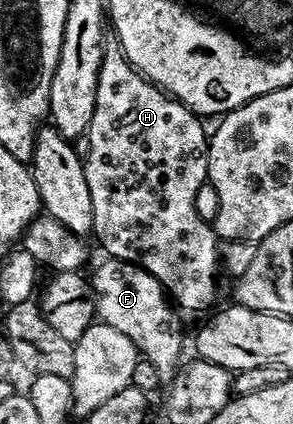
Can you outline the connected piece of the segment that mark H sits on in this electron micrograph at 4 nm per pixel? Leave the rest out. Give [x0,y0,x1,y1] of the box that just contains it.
[85,40,221,311]

